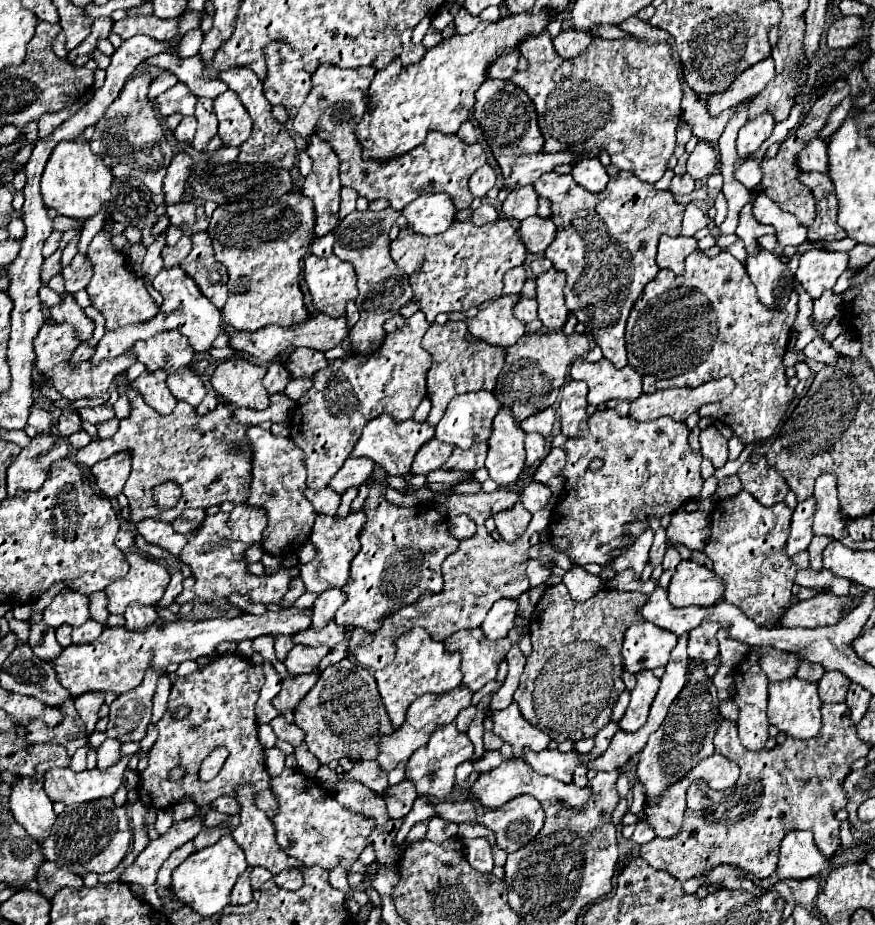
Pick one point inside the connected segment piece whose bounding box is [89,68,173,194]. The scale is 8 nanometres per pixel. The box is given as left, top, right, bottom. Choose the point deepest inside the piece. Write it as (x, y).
(130, 137)

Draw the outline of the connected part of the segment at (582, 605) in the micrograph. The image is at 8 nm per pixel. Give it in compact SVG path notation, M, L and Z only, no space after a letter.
M565 584L549 586L537 602L529 622L531 652L527 654L525 672L521 674L519 686L525 686L525 682L533 682L533 678L537 678L537 670L541 670L545 662L549 662L549 654L553 654L553 650L561 650L561 646L569 646L569 642L597 642L601 650L609 650L609 662L613 662L613 678L609 678L609 686L605 686L605 690L609 690L609 694L605 694L605 710L601 710L601 714L597 714L593 722L585 722L585 730L581 730L585 738L593 738L601 728L605 728L611 722L611 712L619 698L619 688L621 692L625 690L625 684L621 680L621 642L629 626L645 620L641 616L641 606L645 606L647 600L649 596L643 592L619 592L615 588L603 588L593 598L585 602L575 602L571 600Z

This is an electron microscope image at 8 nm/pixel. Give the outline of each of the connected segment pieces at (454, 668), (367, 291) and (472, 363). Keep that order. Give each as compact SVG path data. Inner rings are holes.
M413 628L405 632L401 638L397 638L397 654L391 666L385 666L383 670L375 672L375 680L379 686L379 694L383 698L383 706L389 714L391 726L397 728L403 724L405 710L409 704L423 696L423 694L441 694L457 688L461 684L461 670L459 670L461 656L457 652L445 652L443 642L435 642L429 632L423 628Z
M389 208L381 212L355 210L339 222L337 230L333 230L335 256L351 262L357 272L359 296L355 302L357 302L361 318L353 326L353 338L351 338L353 352L357 354L371 354L373 350L377 350L385 342L385 336L387 336L387 332L383 330L385 320L399 314L399 310L413 298L413 290L411 290L407 274L389 256L389 230L399 216L401 212L389 210Z
M447 322L447 324L431 324L423 336L421 346L433 356L431 368L427 372L427 394L433 402L431 414L427 422L437 426L441 414L453 396L475 392L475 390L493 390L497 374L503 368L503 350L497 346L489 346L487 342L473 338L465 326L465 322Z

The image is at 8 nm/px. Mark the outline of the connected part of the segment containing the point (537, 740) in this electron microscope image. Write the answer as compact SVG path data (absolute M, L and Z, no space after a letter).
M511 702L505 710L495 710L489 714L493 720L493 732L501 736L505 742L513 746L513 752L519 754L523 748L529 748L533 752L545 750L551 738L531 726L519 712L517 702Z

